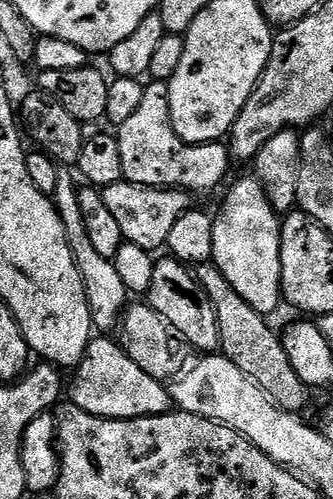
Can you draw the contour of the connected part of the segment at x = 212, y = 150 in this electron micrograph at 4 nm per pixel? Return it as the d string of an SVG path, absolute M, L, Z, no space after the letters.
M153 80L146 83L143 100L136 107L135 114L116 129L115 135L119 142L119 155L123 157L123 177L130 184L142 184L148 188L179 188L182 192L213 192L221 183L226 183L225 175L231 165L231 153L224 143L188 144L175 134L171 126L171 106L169 105L169 86L164 80Z

